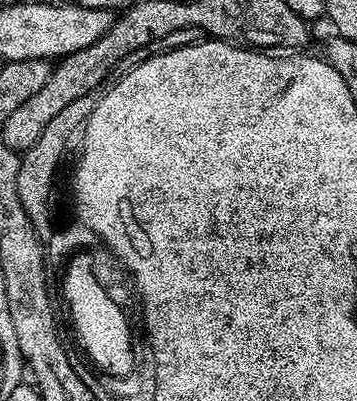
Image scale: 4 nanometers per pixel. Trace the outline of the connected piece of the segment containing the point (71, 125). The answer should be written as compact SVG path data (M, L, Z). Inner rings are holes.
M91 94L77 96L73 104L68 104L58 116L53 116L53 121L47 125L45 132L41 132L37 144L33 144L33 148L22 151L17 172L17 196L21 196L21 208L25 208L29 220L40 232L46 232L47 229L50 231L53 226L51 193L55 190L55 169L58 168L59 161L62 160L63 153L67 150L67 141L74 134L76 137L87 125L95 104L96 99Z

